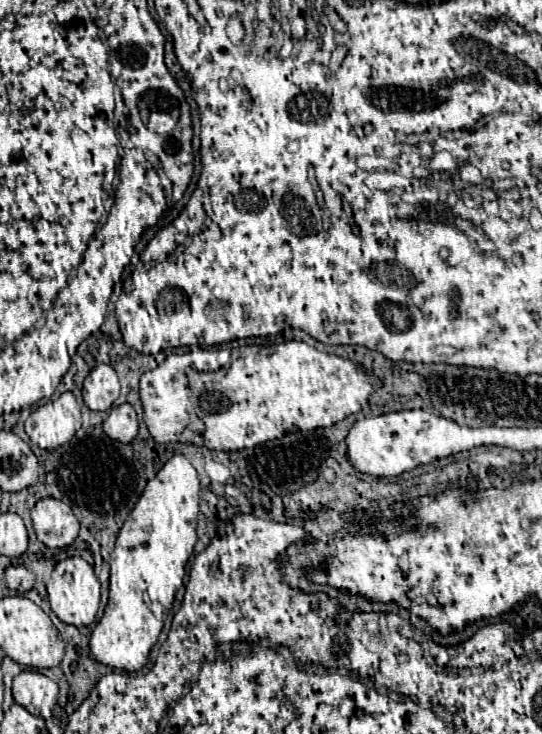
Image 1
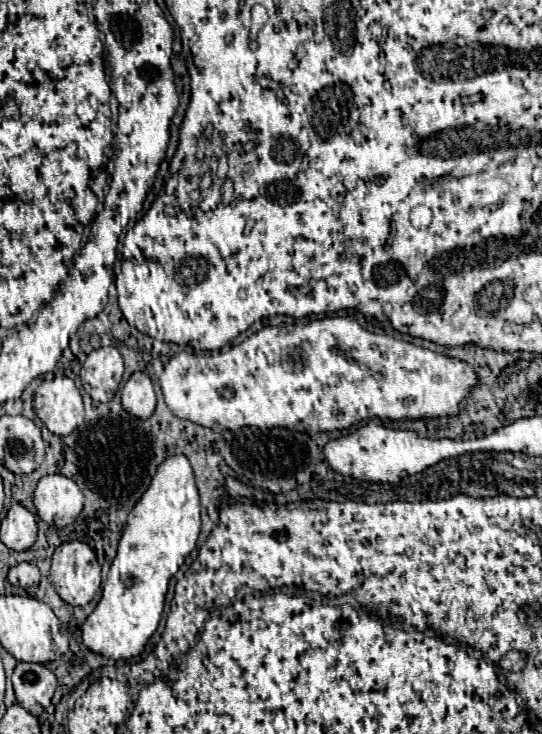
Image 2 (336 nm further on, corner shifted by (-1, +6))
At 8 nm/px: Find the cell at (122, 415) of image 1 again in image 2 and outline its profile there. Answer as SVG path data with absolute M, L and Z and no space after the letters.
M134 373L126 381L122 389L122 407L138 419L148 419L154 413L156 395L152 381L146 373Z

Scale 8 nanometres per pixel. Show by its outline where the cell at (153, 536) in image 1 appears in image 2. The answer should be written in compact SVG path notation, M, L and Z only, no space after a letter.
M184 455L168 457L158 465L148 491L130 511L102 599L82 625L82 639L90 651L112 659L130 659L144 651L162 617L168 583L194 549L198 533L200 497L190 461Z

